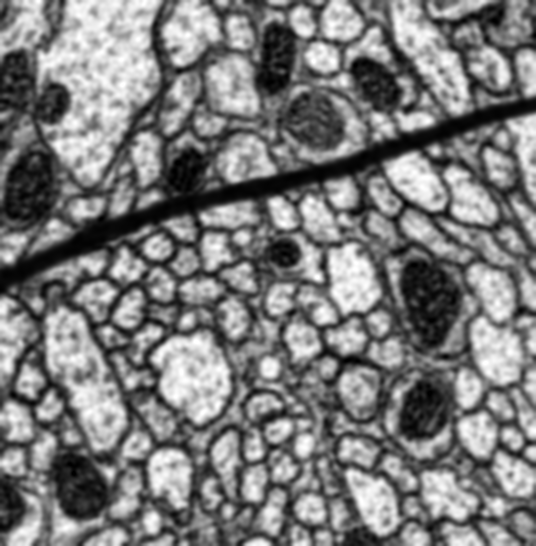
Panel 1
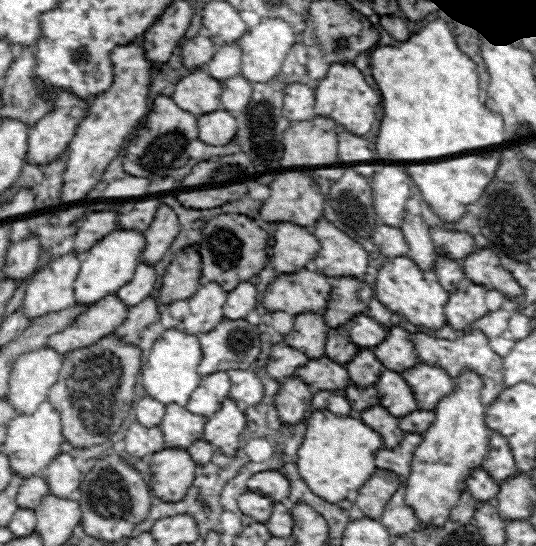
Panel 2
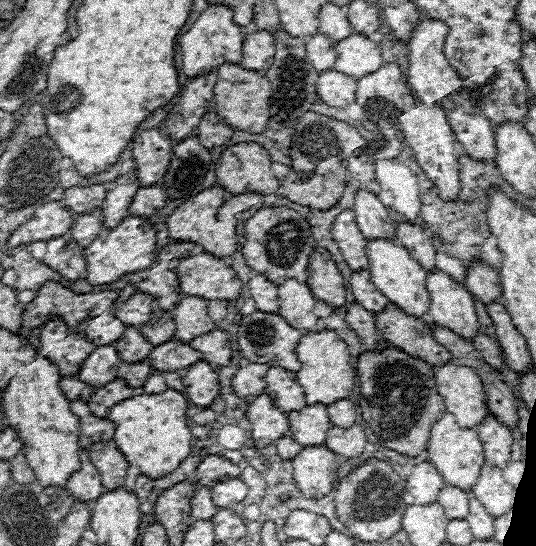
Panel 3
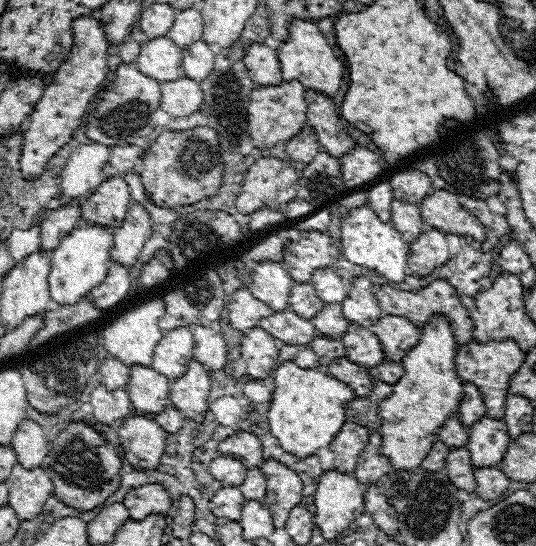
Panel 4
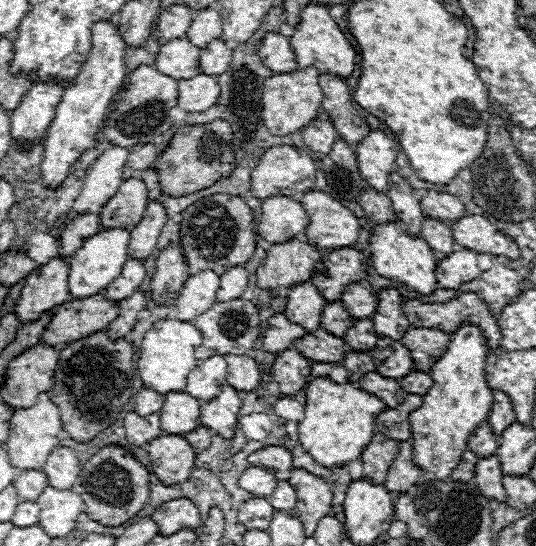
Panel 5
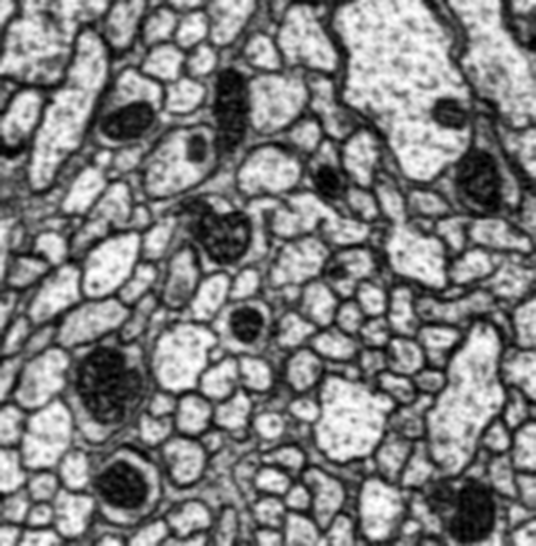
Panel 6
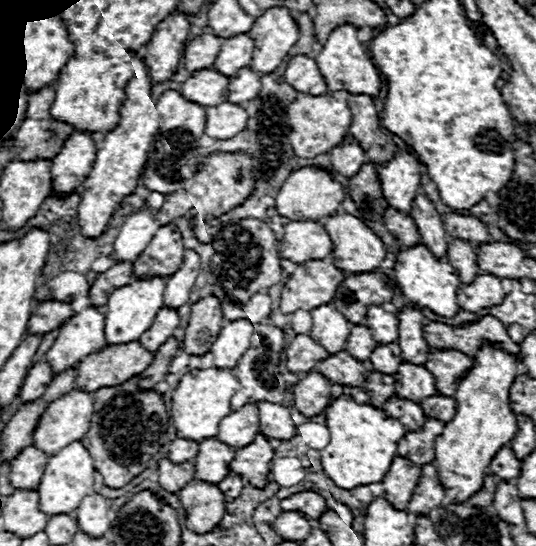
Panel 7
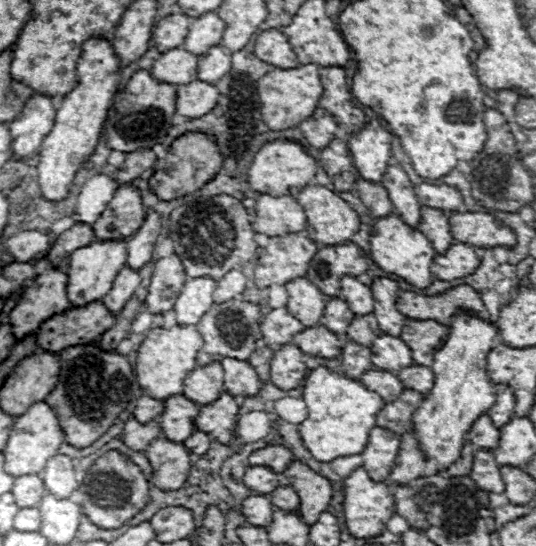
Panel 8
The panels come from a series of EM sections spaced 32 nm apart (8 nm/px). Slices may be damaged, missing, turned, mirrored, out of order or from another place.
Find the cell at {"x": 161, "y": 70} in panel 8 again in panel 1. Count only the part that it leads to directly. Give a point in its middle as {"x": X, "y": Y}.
{"x": 339, "y": 21}

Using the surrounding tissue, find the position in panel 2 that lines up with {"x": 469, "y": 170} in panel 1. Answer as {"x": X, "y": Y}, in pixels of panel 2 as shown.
{"x": 54, "y": 255}

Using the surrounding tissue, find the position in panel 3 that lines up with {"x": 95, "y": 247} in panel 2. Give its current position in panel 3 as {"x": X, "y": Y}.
{"x": 411, "y": 257}

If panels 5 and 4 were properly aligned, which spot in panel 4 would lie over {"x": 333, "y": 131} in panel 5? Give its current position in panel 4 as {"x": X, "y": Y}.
{"x": 317, "y": 142}

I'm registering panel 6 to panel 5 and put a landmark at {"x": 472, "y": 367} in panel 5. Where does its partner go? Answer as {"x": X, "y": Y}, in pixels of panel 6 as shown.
{"x": 486, "y": 366}

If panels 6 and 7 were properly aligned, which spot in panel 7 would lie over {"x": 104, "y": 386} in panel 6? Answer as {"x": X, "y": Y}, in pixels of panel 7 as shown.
{"x": 125, "y": 429}

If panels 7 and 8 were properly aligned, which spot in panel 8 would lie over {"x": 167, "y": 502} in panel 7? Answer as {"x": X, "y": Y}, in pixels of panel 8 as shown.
{"x": 134, "y": 459}

